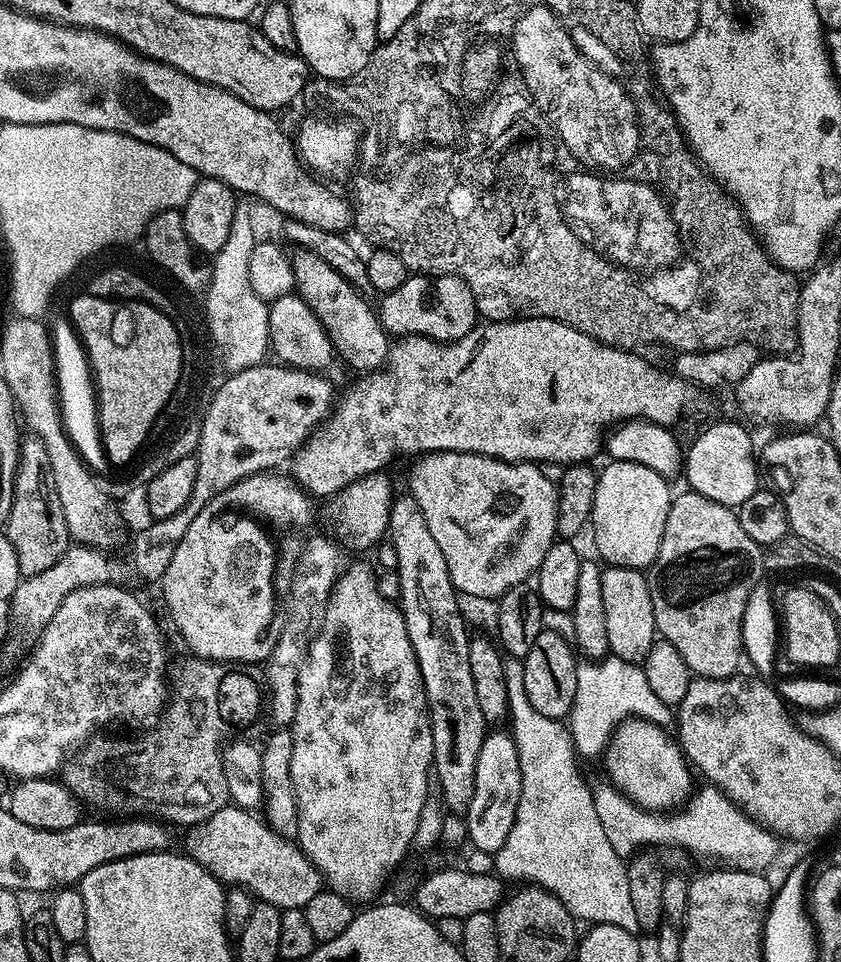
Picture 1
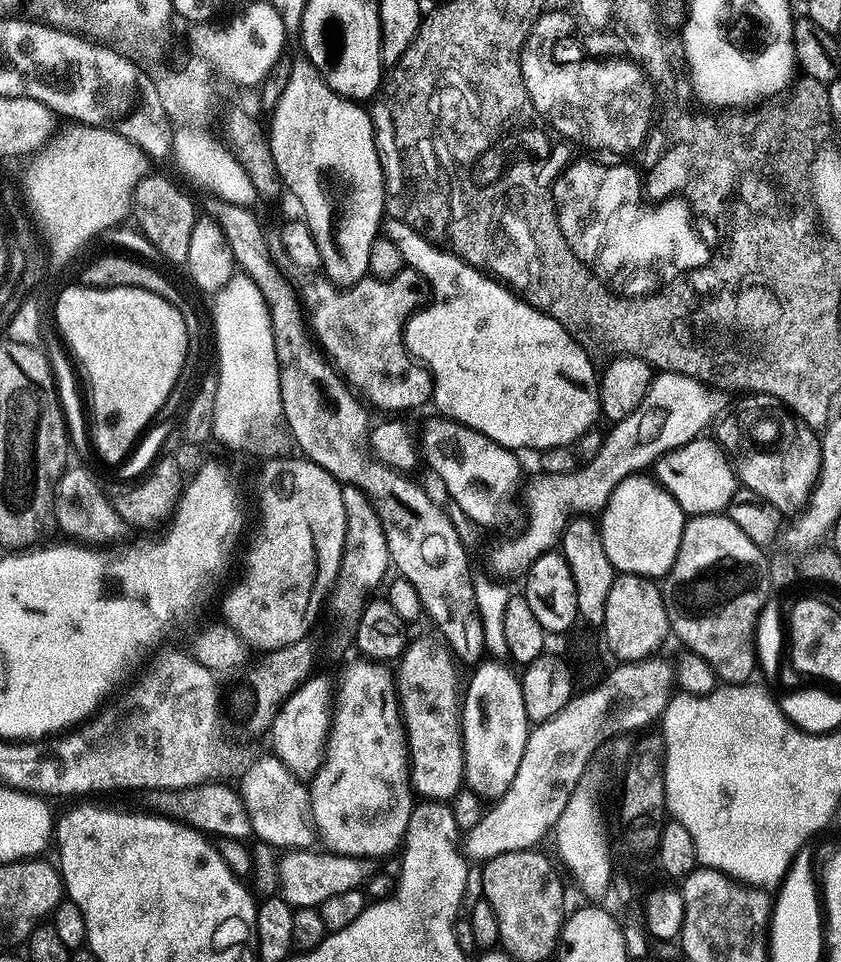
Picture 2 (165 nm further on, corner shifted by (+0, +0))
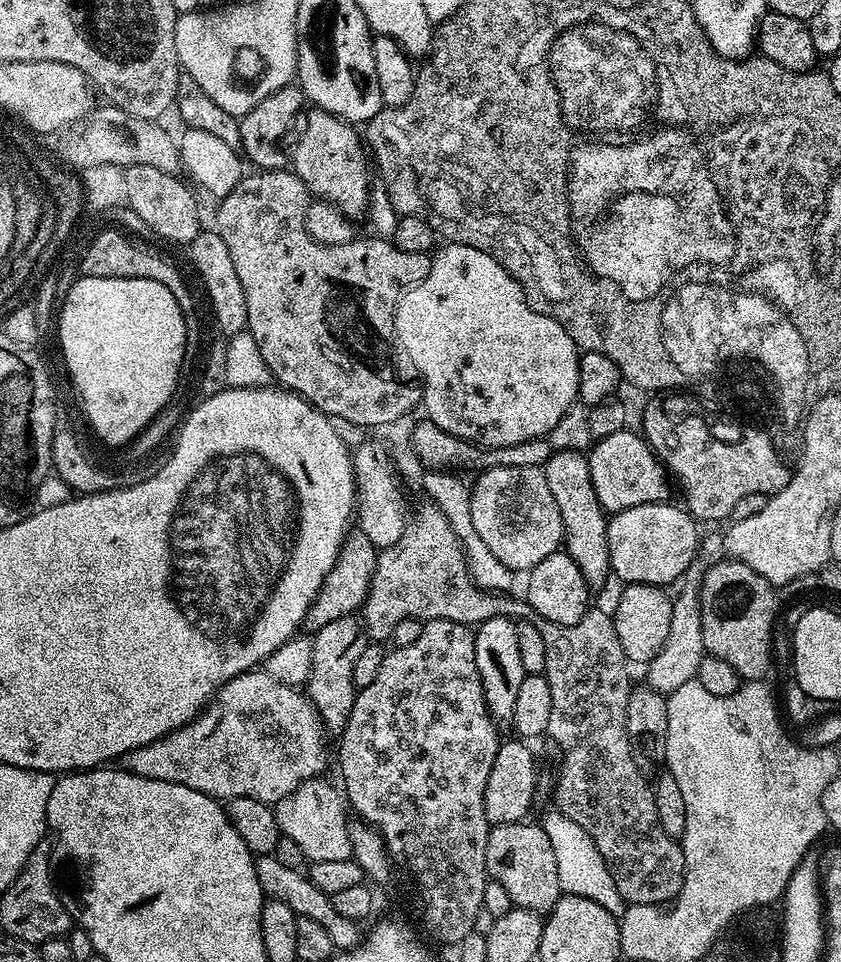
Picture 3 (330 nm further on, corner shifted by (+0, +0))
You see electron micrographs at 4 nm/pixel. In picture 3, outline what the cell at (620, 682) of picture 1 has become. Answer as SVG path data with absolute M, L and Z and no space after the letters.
M551 810L545 818L542 818L542 823L550 843L554 845L554 859L558 861L561 893L578 898L590 898L590 902L598 902L598 906L602 906L602 910L606 910L611 916L619 917L626 903L622 895L618 894L614 879L610 876L610 871L606 868L606 862L603 861L597 846L594 846L590 834L557 810Z

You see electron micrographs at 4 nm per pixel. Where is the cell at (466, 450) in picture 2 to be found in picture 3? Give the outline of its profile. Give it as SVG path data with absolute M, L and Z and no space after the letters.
M494 467L481 471L477 477L478 480L470 488L471 518L482 542L486 543L503 565L513 572L529 572L543 558L561 547L564 536L561 511L558 510L541 467Z

